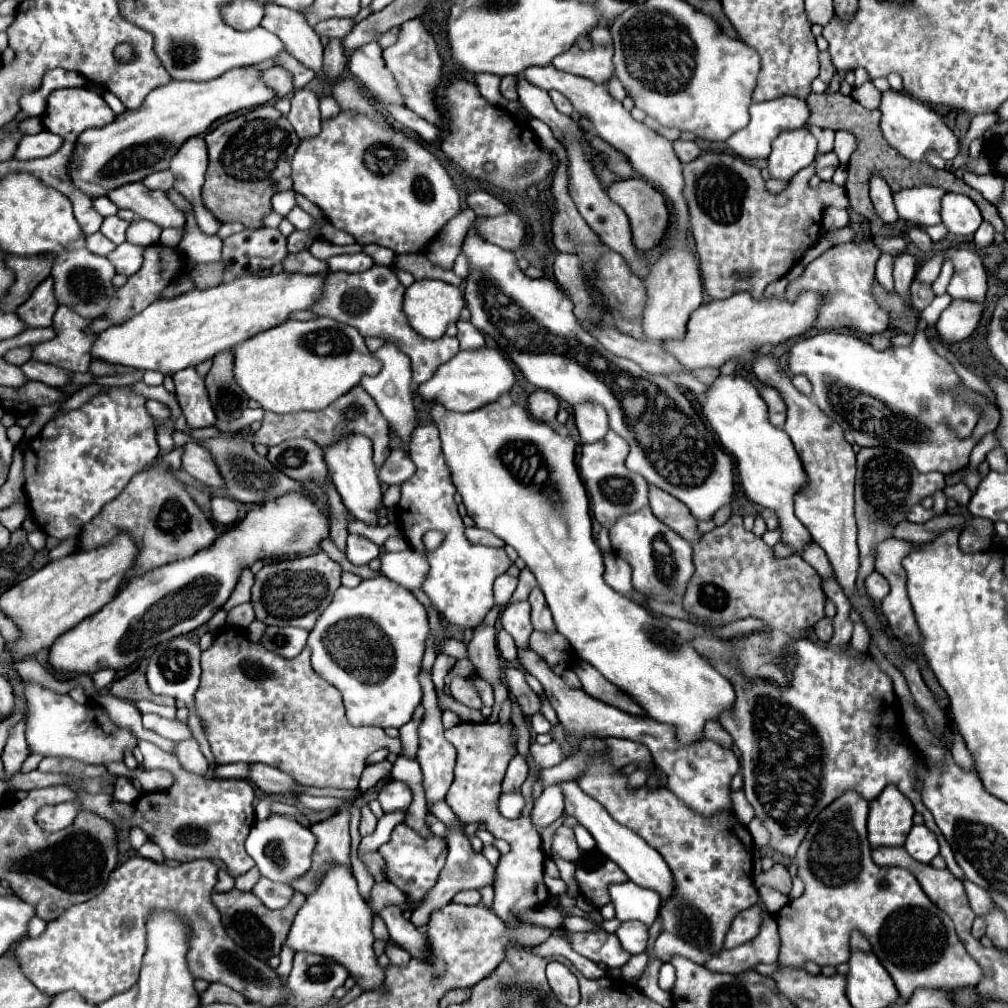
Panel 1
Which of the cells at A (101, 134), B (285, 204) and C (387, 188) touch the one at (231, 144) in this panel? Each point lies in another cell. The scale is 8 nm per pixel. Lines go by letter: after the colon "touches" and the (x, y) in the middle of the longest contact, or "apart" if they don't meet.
A: touches (262, 104)
B: touches (274, 195)
C: touches (291, 166)

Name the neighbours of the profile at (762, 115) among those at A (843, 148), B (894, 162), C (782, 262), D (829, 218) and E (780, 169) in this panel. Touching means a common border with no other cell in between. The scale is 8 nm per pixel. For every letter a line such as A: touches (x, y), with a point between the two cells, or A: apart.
A: apart
B: touches (808, 110)
C: touches (737, 155)
D: apart
E: touches (779, 134)

